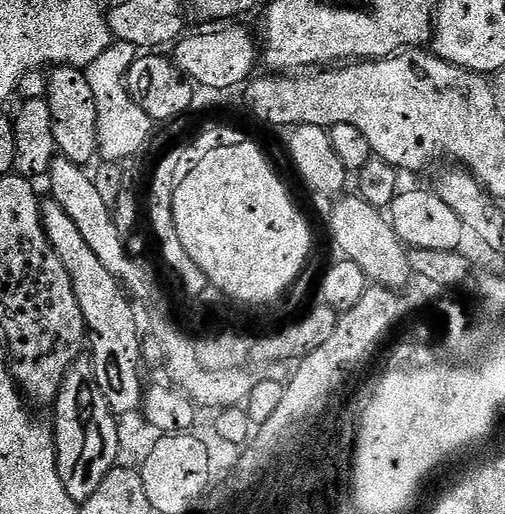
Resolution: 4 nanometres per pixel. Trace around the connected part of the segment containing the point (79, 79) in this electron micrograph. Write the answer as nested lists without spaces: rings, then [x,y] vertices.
[[[56,66],[48,72],[48,94],[46,97],[50,106],[50,122],[54,122],[54,142],[59,155],[66,157],[70,162],[81,166],[88,166],[92,159],[97,159],[100,147],[98,146],[98,106],[94,102],[94,90],[90,90],[88,74],[82,68]]]

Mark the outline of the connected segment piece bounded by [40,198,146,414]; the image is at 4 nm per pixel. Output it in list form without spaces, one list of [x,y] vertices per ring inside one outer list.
[[[48,198],[40,205],[42,226],[46,230],[46,238],[50,246],[54,246],[54,254],[62,258],[62,266],[66,266],[66,274],[70,274],[70,282],[74,286],[74,298],[78,298],[78,306],[84,315],[86,340],[90,345],[90,359],[94,366],[94,374],[106,402],[117,414],[132,412],[141,407],[146,384],[140,381],[142,373],[142,331],[136,325],[136,312],[132,309],[133,301],[120,281],[102,266],[98,254],[90,250],[86,238],[78,231],[77,224],[70,214],[58,206],[58,202]]]

